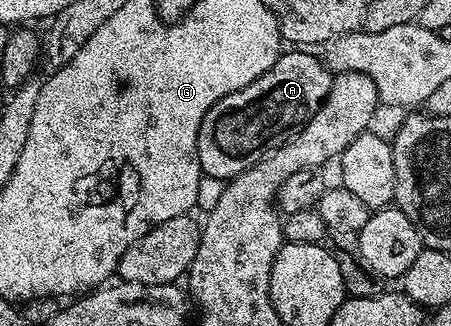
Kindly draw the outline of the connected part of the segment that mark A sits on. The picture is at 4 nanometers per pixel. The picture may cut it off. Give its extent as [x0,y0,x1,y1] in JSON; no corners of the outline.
[197,49,333,181]

